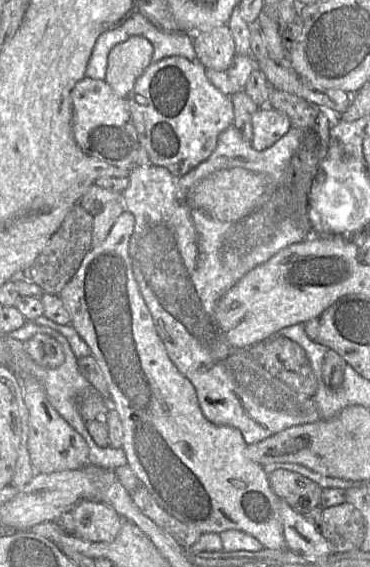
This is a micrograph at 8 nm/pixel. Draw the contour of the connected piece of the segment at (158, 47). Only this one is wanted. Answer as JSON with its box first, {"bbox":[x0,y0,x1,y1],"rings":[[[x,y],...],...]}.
{"bbox":[141,22,197,62],"rings":[[[150,22],[141,36],[148,39],[152,44],[151,62],[158,62],[171,56],[181,56],[190,61],[197,61],[192,46],[192,35],[188,33],[163,31]]]}

